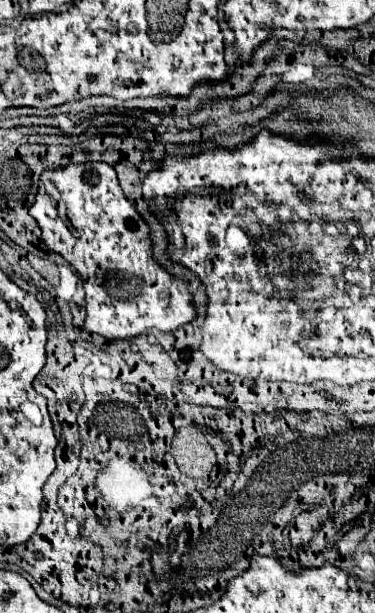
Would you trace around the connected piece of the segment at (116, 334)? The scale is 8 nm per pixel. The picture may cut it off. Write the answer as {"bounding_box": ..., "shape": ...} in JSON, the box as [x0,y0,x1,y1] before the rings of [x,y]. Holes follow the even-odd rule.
{"bounding_box":[30,163,196,341],"shape":[[[78,163],[78,165],[68,165],[64,169],[58,169],[58,171],[44,171],[42,175],[42,181],[40,181],[40,191],[36,195],[36,203],[30,207],[30,215],[38,221],[40,229],[42,229],[42,239],[46,243],[46,247],[50,251],[56,251],[60,253],[80,275],[82,275],[82,281],[84,281],[84,289],[86,289],[86,323],[84,323],[84,329],[88,333],[98,333],[98,335],[104,335],[108,341],[112,339],[126,339],[126,337],[134,337],[138,333],[144,333],[148,329],[160,329],[160,331],[176,331],[180,329],[182,325],[188,325],[190,321],[196,319],[196,307],[194,307],[194,299],[192,299],[192,293],[188,291],[188,281],[186,279],[180,279],[180,277],[174,277],[170,275],[166,269],[162,269],[156,259],[152,257],[152,239],[150,239],[150,227],[146,225],[146,221],[140,217],[140,213],[136,211],[136,207],[126,199],[122,187],[118,185],[118,177],[116,177],[116,171],[106,165],[106,163]],[[46,181],[58,191],[58,195],[50,195],[46,191]],[[60,201],[64,203],[64,213],[60,213]]]}

